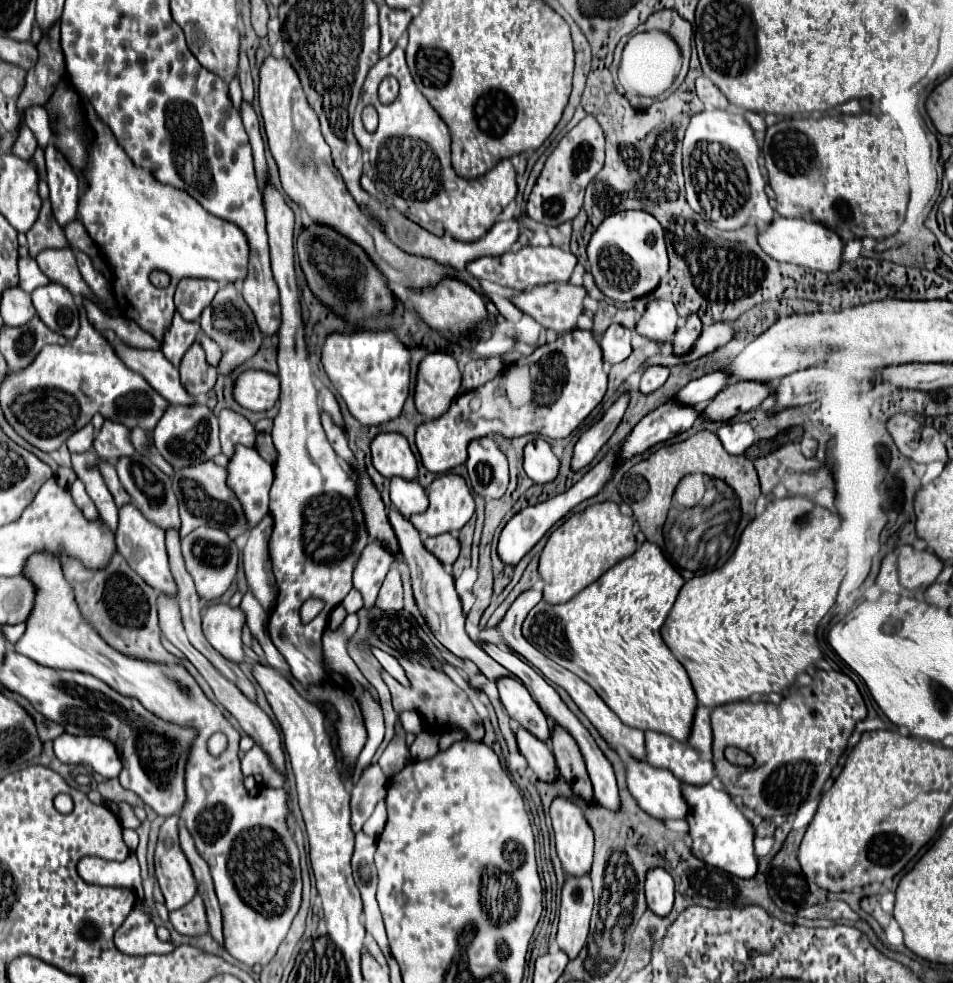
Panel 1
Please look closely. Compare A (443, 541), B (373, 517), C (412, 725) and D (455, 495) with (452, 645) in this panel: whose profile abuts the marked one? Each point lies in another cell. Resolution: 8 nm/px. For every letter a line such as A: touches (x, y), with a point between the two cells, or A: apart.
A: touches (431, 552)
B: touches (393, 531)
C: apart
D: touches (414, 527)

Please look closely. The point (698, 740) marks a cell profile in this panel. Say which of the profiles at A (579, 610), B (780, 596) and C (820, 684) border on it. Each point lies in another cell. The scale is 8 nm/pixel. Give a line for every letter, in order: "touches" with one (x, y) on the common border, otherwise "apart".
A: touches (691, 723)
B: touches (704, 706)
C: touches (711, 731)

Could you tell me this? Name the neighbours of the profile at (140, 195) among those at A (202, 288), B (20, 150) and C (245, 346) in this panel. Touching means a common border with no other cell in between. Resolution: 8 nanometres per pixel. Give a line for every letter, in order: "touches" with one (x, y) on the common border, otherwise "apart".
A: touches (188, 278)
B: apart
C: touches (230, 281)

